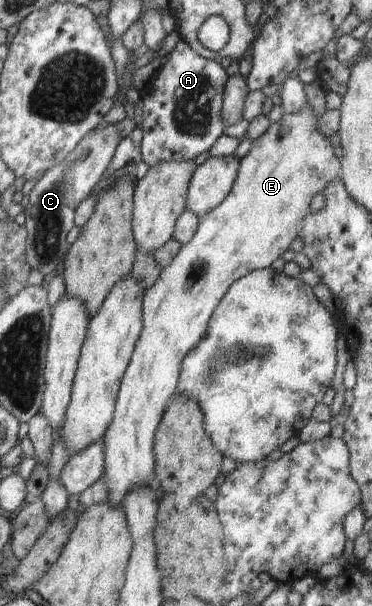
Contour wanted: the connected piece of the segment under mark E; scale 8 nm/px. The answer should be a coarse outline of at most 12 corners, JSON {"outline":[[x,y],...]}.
{"outline":[[306,102],[253,140],[141,304],[104,435],[121,506],[184,356],[233,282],[270,268],[340,176]]}

